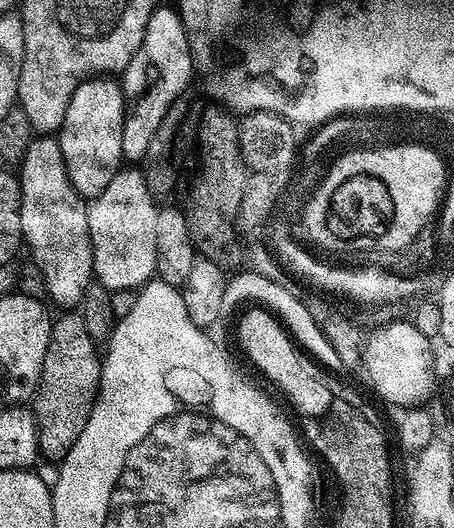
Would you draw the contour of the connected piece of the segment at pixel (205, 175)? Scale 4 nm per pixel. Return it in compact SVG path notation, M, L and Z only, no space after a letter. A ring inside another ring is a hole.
M219 103L203 106L198 130L200 174L196 177L192 194L185 199L184 205L182 204L182 209L192 244L201 256L210 260L220 257L220 252L224 253L219 249L224 249L226 237L237 228L240 204L250 185L250 170L242 159L239 130L237 118L225 106Z

